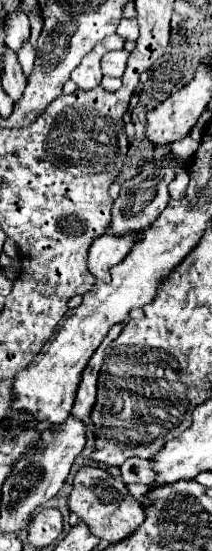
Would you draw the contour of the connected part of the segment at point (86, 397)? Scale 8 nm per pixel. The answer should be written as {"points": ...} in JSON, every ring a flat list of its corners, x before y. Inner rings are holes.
{"points":[[119,323,110,329,98,347,98,351,92,355,92,359,88,361,88,365,82,373,82,383,78,387,78,393,76,393,76,399,74,399,74,405,72,405,72,415,82,419,86,425,92,423,92,409,94,409,94,401,96,401,96,383,98,383,100,365,102,365,106,356,105,349,120,335,124,326,124,323]]}

